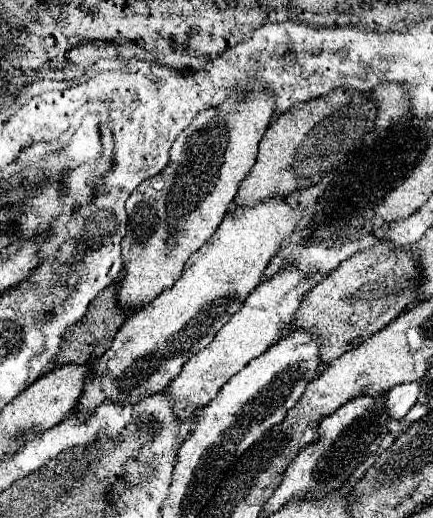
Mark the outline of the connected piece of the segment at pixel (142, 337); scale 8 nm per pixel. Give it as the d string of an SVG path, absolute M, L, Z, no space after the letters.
M269 197L251 207L229 211L209 241L189 257L175 285L129 315L111 349L97 359L97 377L85 385L85 397L81 397L77 409L93 409L105 399L125 405L125 401L139 401L149 393L163 391L181 373L183 365L207 347L229 317L237 313L301 217L303 207L289 197Z

